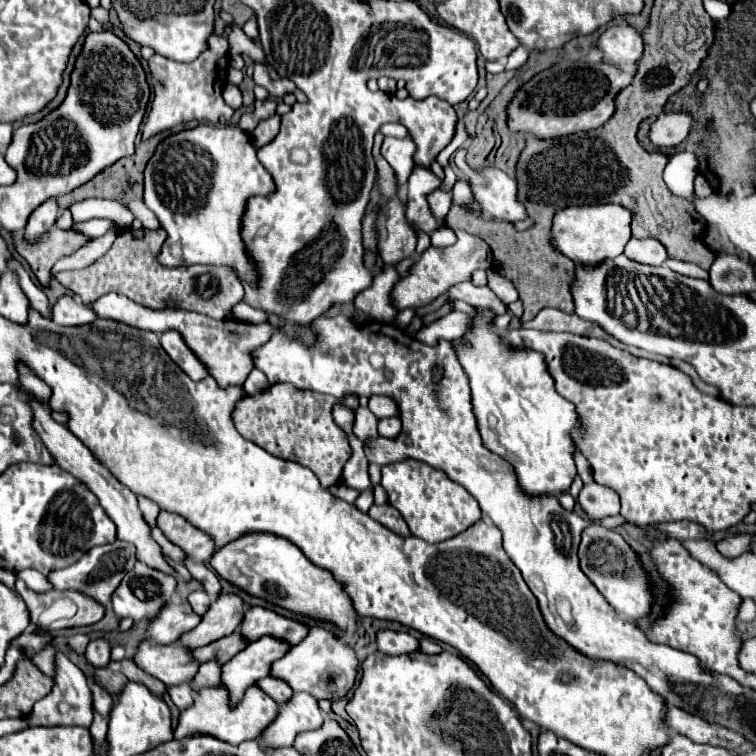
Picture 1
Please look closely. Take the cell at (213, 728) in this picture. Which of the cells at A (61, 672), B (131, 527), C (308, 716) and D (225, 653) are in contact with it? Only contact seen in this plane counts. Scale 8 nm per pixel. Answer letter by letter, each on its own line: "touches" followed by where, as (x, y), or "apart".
A: apart
B: apart
C: touches (270, 722)
D: apart

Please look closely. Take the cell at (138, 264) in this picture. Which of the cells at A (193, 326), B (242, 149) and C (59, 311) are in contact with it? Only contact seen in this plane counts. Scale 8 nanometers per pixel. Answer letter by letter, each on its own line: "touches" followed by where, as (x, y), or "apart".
A: touches (157, 309)
B: touches (192, 264)
C: touches (79, 298)

